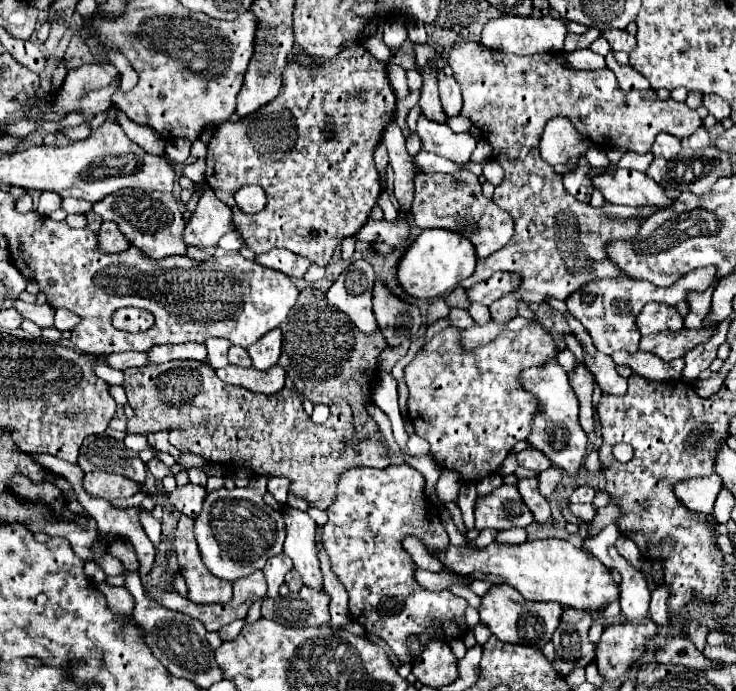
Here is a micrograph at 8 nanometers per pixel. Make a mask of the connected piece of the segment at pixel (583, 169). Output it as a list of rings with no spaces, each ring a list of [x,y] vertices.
[[[585,156],[579,158],[577,166],[563,174],[563,184],[565,184],[565,190],[575,196],[577,200],[583,200],[583,202],[589,202],[591,200],[591,192],[593,192],[593,174],[591,174],[591,164],[587,162]]]

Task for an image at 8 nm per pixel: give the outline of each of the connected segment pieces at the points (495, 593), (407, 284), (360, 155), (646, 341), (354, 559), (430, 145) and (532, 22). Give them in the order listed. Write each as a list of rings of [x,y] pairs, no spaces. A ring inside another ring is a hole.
[[[495,584],[491,586],[489,594],[483,596],[483,606],[479,614],[481,614],[481,622],[487,624],[491,634],[495,634],[499,640],[543,648],[557,630],[563,618],[563,608],[561,604],[553,604],[553,602],[529,602],[521,596],[521,592],[517,592],[509,584]]]
[[[433,228],[433,230],[423,230],[415,242],[407,248],[399,262],[399,282],[401,286],[415,298],[439,298],[445,292],[453,290],[463,278],[469,278],[475,272],[477,264],[477,254],[473,244],[451,230],[445,228]]]
[[[345,44],[337,56],[315,58],[311,66],[303,66],[293,56],[283,70],[281,92],[271,104],[261,106],[243,120],[227,120],[215,128],[207,144],[205,180],[215,190],[217,198],[231,206],[235,228],[253,252],[261,254],[273,248],[285,248],[309,258],[317,266],[327,266],[335,246],[343,238],[355,236],[377,204],[381,180],[373,154],[381,144],[383,130],[393,122],[395,110],[397,98],[387,74],[387,64],[377,60],[363,44]],[[331,124],[333,136],[327,134]],[[245,184],[259,184],[267,194],[267,204],[257,214],[245,214],[233,198]],[[311,230],[317,230],[319,236],[311,238]]]
[[[711,324],[711,328],[703,328],[701,332],[685,328],[685,332],[677,332],[677,336],[643,336],[639,342],[639,350],[655,354],[663,362],[671,362],[675,358],[685,356],[697,344],[707,342],[715,328],[717,324]]]
[[[391,464],[383,470],[379,468],[353,468],[343,472],[339,480],[339,492],[335,504],[327,508],[329,522],[323,526],[323,546],[331,560],[331,568],[335,576],[341,580],[349,594],[349,612],[355,622],[361,622],[367,628],[367,634],[383,638],[399,660],[407,660],[405,640],[409,634],[417,634],[421,642],[427,640],[449,640],[455,636],[463,636],[467,632],[465,626],[465,608],[467,602],[455,596],[449,590],[429,592],[421,588],[415,580],[417,564],[411,554],[403,548],[405,536],[417,536],[425,544],[429,556],[437,556],[441,548],[449,546],[449,536],[445,526],[439,520],[437,506],[431,506],[423,494],[425,480],[423,476],[407,466],[407,464]]]
[[[419,116],[417,120],[417,134],[421,138],[423,150],[439,154],[455,164],[467,164],[477,144],[469,132],[457,134],[447,124],[425,120],[425,116]]]
[[[499,16],[499,18],[491,18],[483,32],[481,32],[481,42],[487,48],[499,50],[499,52],[511,52],[511,54],[521,54],[521,56],[529,56],[529,54],[541,54],[541,52],[559,52],[563,50],[563,40],[565,40],[565,26],[561,20],[551,18],[551,16],[543,16],[543,18],[535,18],[535,16]]]

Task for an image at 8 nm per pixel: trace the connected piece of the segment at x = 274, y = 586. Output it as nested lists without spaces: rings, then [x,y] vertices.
[[[283,552],[267,560],[267,564],[265,564],[265,568],[263,568],[265,578],[267,578],[267,584],[269,584],[269,588],[267,588],[267,598],[279,596],[279,586],[283,584],[283,578],[285,578],[285,574],[287,574],[291,568],[293,568],[293,564],[291,564],[291,560],[289,560]]]

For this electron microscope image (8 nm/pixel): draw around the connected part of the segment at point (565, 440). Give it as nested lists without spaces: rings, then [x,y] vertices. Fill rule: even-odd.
[[[551,360],[545,366],[521,372],[521,382],[541,400],[541,412],[533,420],[533,432],[529,434],[531,446],[545,452],[551,462],[563,468],[571,478],[579,478],[583,460],[587,456],[587,434],[579,424],[579,402],[565,370],[557,364],[557,360]]]

